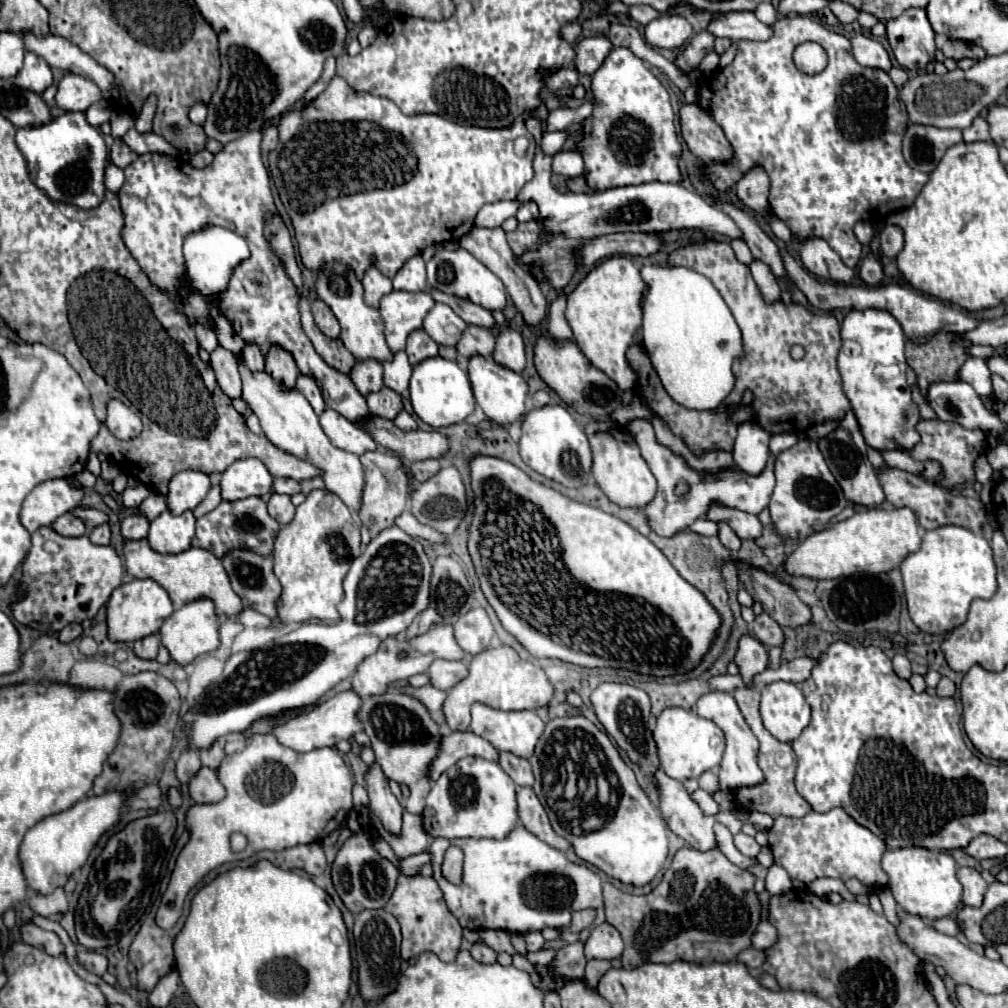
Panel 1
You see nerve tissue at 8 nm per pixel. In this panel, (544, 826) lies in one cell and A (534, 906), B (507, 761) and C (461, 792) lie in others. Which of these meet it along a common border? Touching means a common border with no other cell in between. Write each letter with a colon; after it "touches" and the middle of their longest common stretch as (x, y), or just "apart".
A: touches (542, 839)
B: touches (525, 785)
C: touches (517, 806)

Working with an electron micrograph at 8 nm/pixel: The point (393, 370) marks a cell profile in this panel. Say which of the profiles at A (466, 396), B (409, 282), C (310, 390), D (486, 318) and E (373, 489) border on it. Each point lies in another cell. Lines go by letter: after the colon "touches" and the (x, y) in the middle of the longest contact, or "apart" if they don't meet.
A: touches (409, 379)
B: apart
C: apart
D: apart
E: apart

